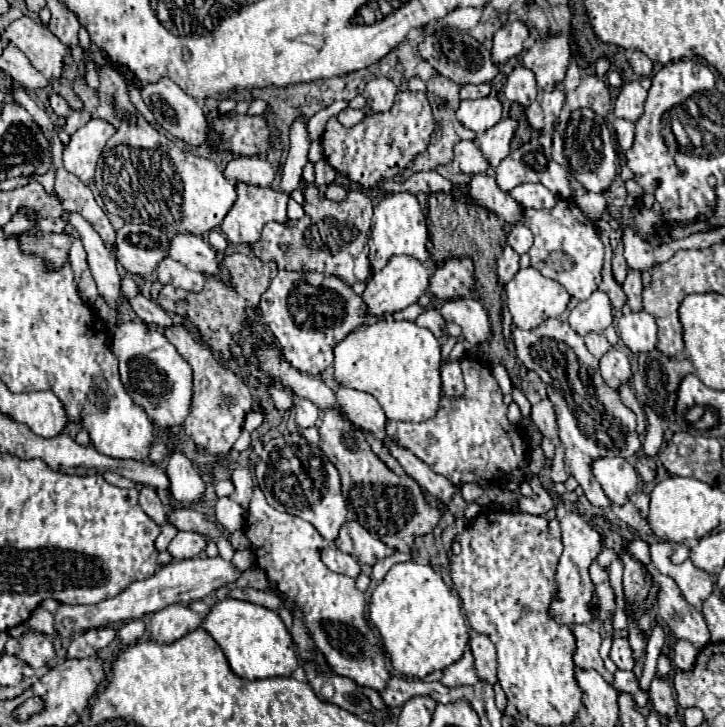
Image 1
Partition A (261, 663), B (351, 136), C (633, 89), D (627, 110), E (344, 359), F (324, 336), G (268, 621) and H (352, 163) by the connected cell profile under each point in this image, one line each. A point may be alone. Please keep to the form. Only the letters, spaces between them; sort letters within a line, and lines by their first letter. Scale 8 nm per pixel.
A G
B H
C D
E
F

